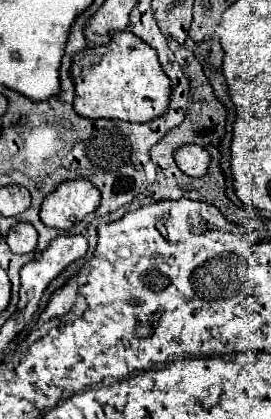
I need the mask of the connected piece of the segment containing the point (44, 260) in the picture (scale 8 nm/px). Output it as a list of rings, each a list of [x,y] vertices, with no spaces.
[[[61,235],[41,253],[39,259],[21,269],[21,299],[17,311],[35,311],[47,285],[59,277],[71,263],[87,255],[87,239],[83,235]]]

